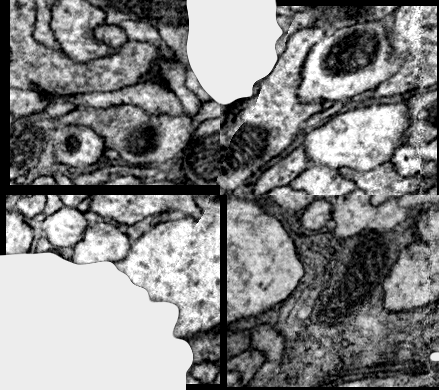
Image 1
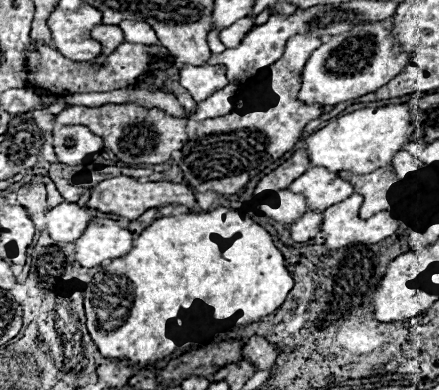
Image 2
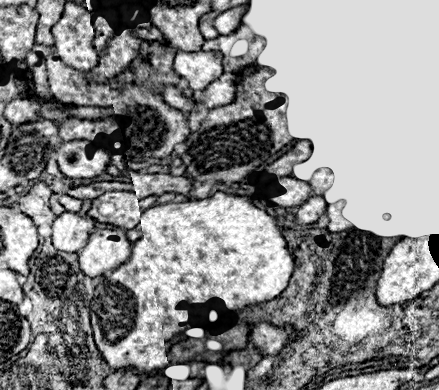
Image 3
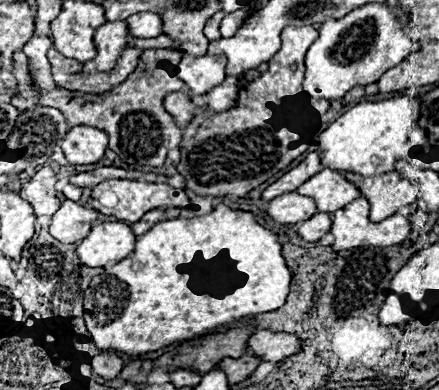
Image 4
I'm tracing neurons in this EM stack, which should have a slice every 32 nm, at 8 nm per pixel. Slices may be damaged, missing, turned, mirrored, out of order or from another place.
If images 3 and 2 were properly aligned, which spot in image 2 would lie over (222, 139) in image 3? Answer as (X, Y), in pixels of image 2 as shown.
(220, 147)

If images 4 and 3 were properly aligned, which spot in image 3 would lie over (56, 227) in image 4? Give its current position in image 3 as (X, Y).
(58, 236)

